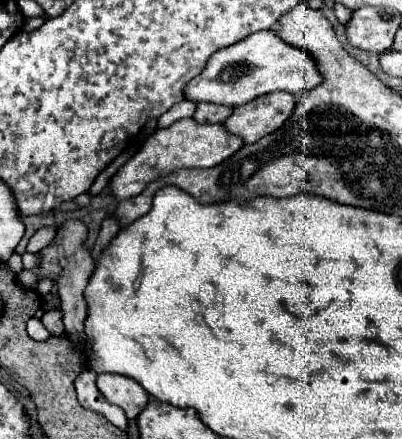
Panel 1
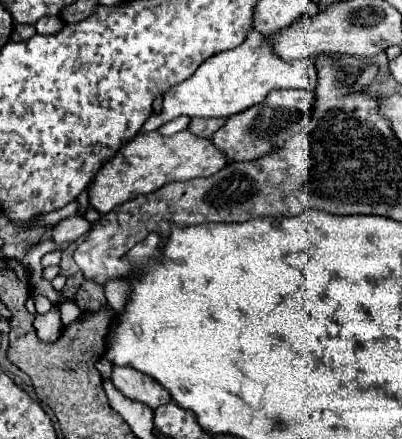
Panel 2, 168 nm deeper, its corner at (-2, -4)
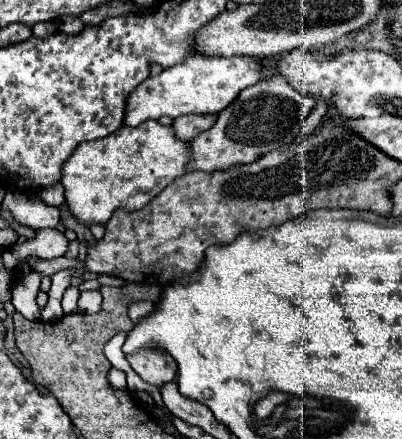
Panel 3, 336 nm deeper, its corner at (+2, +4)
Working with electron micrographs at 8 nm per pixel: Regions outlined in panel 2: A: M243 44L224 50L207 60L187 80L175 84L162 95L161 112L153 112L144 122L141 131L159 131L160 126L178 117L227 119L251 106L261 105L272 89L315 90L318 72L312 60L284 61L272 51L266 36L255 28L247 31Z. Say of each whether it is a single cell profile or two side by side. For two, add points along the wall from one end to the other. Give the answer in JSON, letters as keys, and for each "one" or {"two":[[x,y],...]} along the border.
{"A":"one"}

